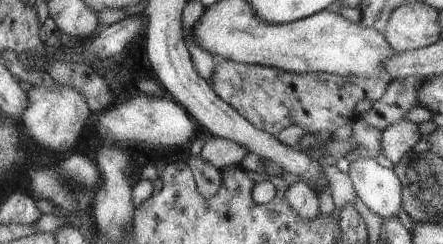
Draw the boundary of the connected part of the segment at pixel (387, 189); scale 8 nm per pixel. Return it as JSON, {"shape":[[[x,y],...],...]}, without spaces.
{"shape":[[[359,157],[350,163],[348,175],[357,196],[383,220],[402,209],[402,184],[392,168],[381,166],[373,157]]]}

